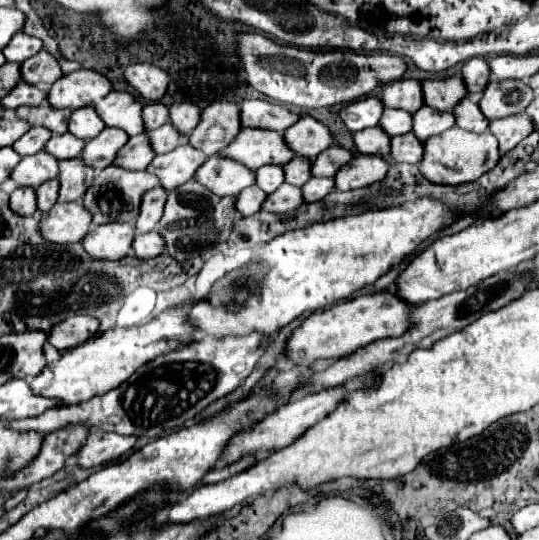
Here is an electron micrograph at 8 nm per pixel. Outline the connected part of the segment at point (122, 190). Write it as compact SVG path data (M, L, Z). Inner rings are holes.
M105 167L91 183L89 191L83 195L83 207L91 213L93 225L103 225L103 223L135 223L139 215L139 205L141 205L141 195L147 189L157 187L159 181L155 175L149 175L147 171L125 171L121 167Z

